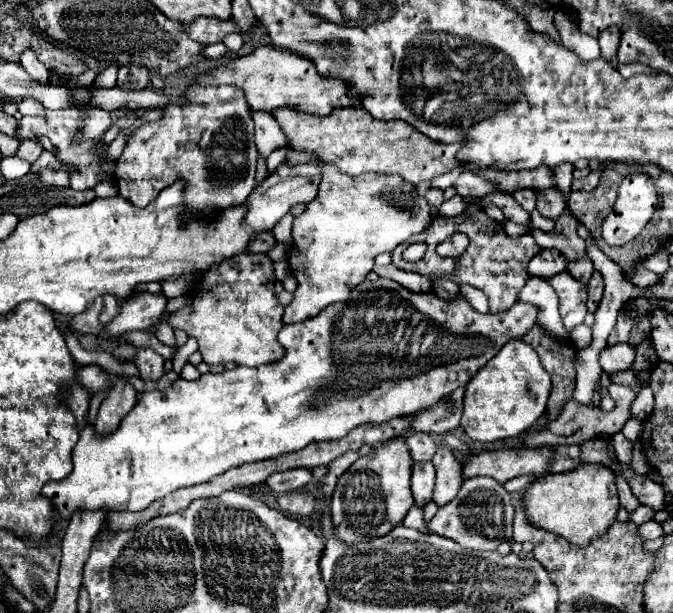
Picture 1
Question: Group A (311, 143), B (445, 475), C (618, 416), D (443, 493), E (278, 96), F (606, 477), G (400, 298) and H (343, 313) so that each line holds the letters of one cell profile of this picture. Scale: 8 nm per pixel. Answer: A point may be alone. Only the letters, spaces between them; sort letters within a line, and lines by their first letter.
A
B D
C
E
F
G H

